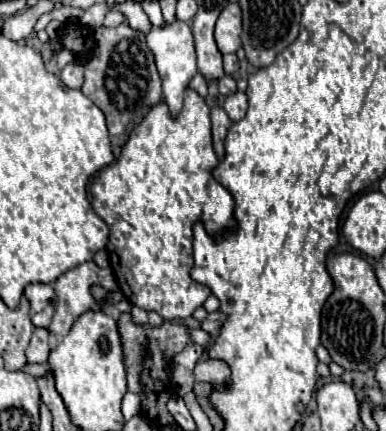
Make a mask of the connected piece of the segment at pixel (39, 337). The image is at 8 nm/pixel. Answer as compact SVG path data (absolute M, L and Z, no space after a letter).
M35 329L31 343L25 351L27 363L47 363L49 357L49 331L47 329Z

